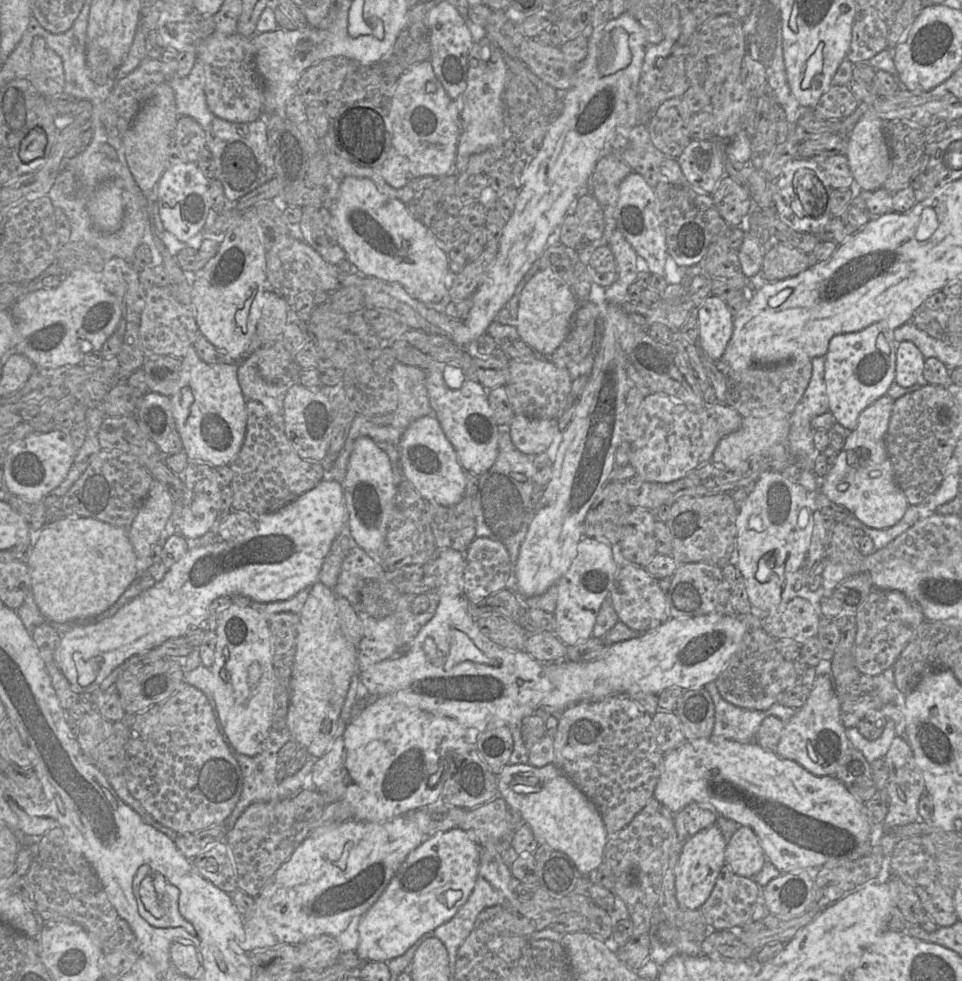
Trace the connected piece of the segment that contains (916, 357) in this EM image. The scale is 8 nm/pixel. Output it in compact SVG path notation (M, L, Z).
M902 341L897 346L895 382L902 387L910 387L926 382L923 378L925 358L918 347L910 341Z

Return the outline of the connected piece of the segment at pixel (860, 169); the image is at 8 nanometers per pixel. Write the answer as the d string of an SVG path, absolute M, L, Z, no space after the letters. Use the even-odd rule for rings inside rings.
M871 109L855 124L847 137L846 158L854 179L854 185L862 190L882 188L891 170L891 154L885 137L886 122Z

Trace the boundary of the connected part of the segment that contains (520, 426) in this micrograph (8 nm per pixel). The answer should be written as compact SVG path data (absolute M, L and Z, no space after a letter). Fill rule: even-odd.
M515 415L508 425L508 430L513 444L519 451L537 455L548 449L558 427L557 420Z

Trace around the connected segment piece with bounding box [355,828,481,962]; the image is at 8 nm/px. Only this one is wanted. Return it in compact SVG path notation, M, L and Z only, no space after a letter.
M452 828L427 837L411 851L379 899L359 920L359 942L355 950L366 961L389 960L403 955L423 935L449 921L471 895L480 869L481 845L466 831Z

